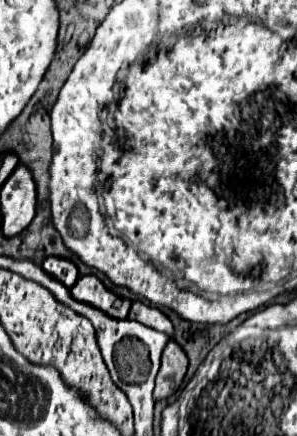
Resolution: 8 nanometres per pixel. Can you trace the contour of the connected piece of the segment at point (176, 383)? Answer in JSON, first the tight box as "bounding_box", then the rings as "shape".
{"bounding_box":[155,342,187,400],"shape":[[[169,342],[163,350],[163,358],[161,358],[161,368],[155,380],[155,400],[165,400],[171,394],[175,394],[185,378],[187,372],[187,354],[183,352],[183,348],[177,342]]]}

